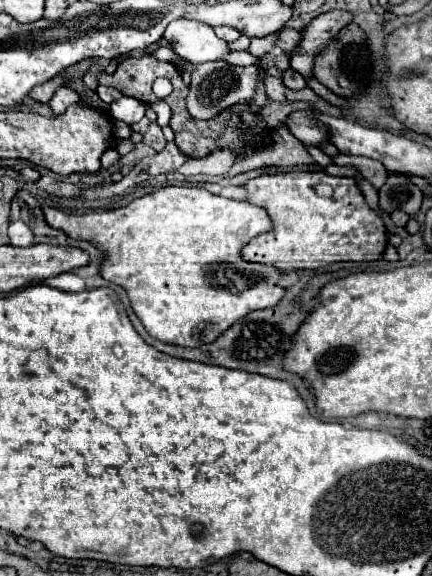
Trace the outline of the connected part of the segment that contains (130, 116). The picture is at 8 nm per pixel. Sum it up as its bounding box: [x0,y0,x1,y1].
[109,97,147,125]

